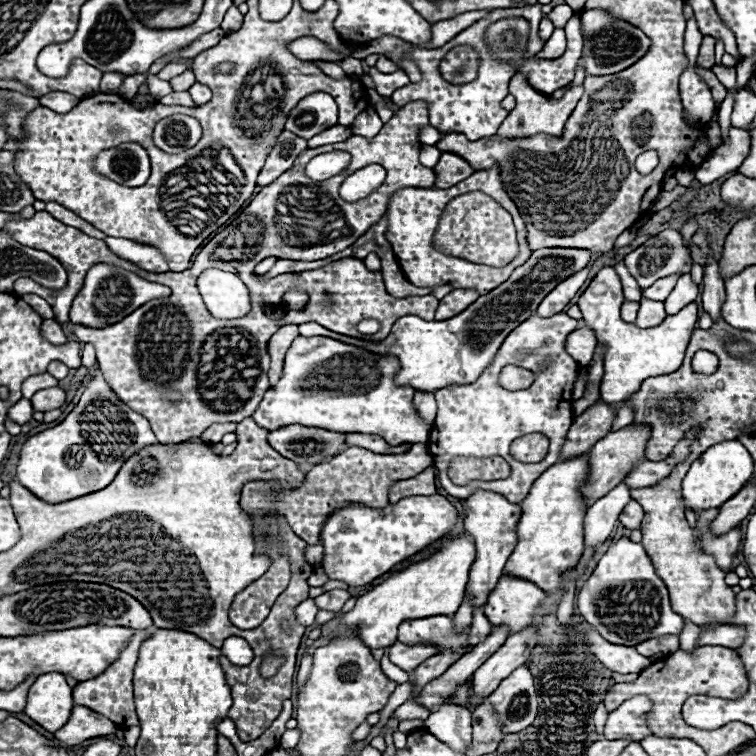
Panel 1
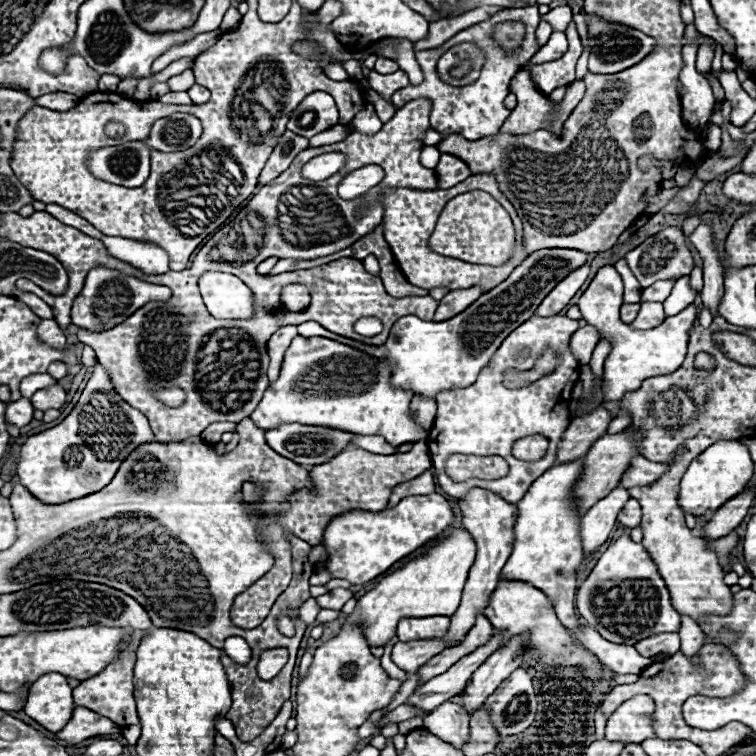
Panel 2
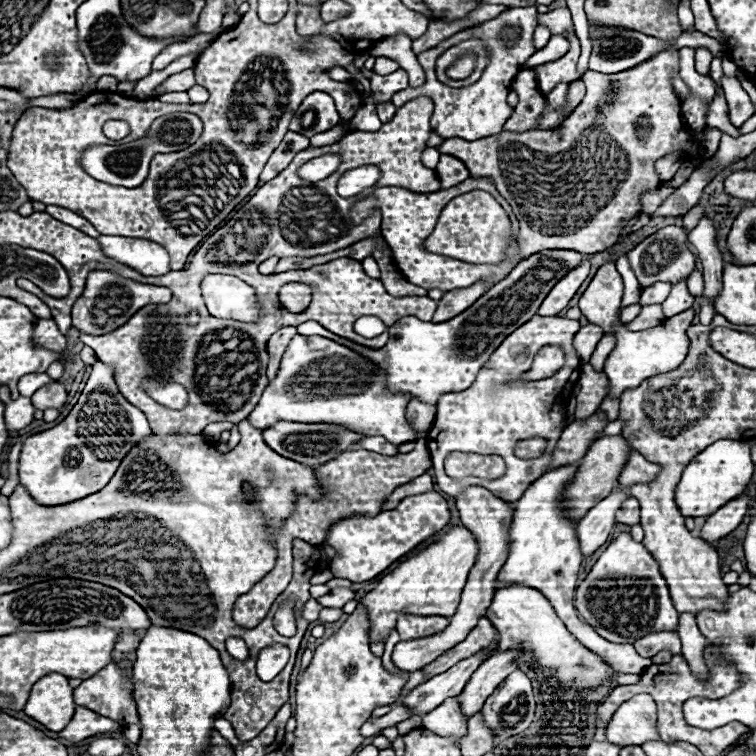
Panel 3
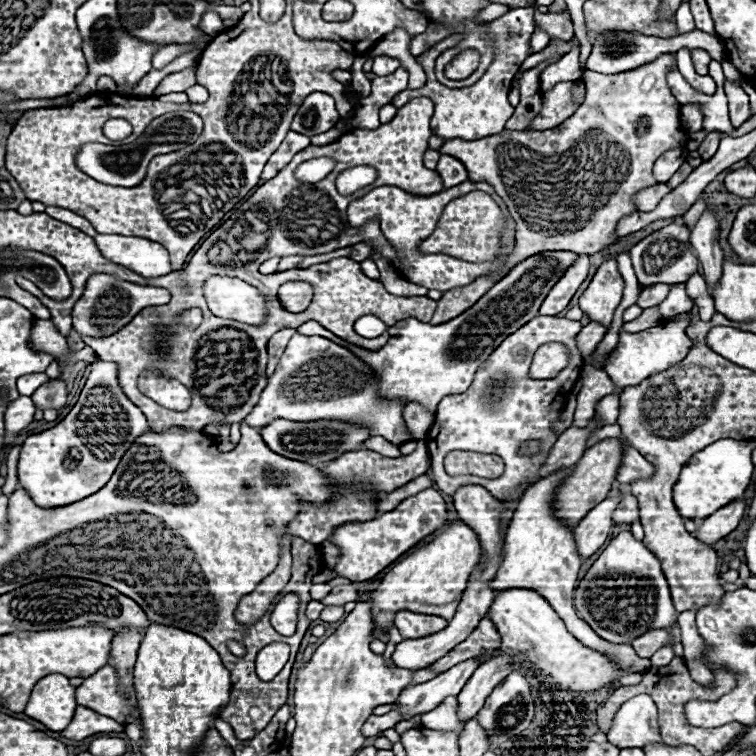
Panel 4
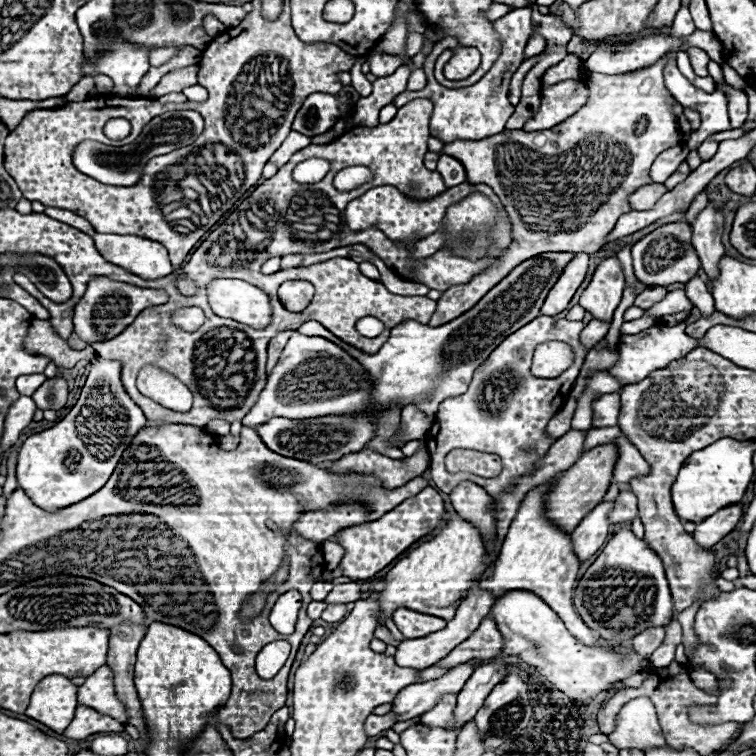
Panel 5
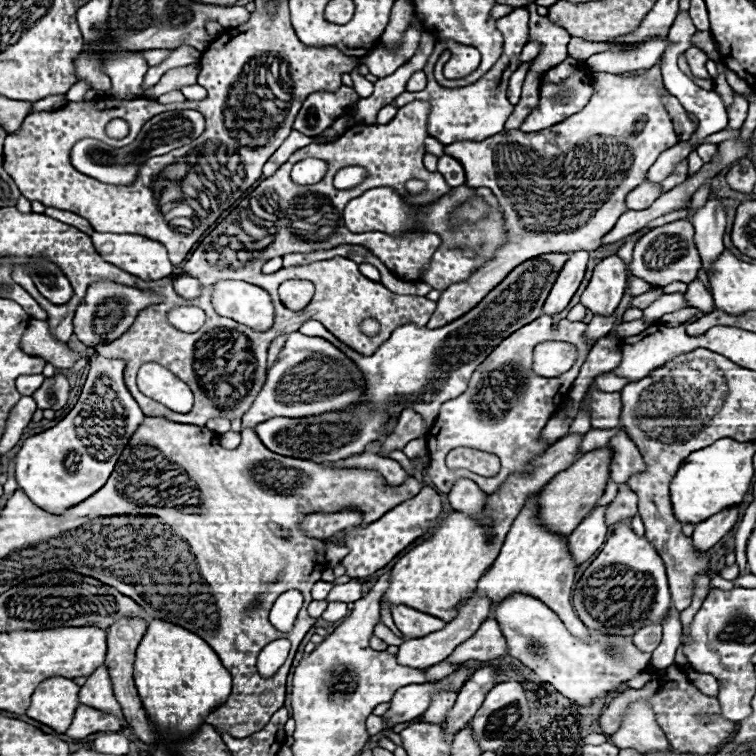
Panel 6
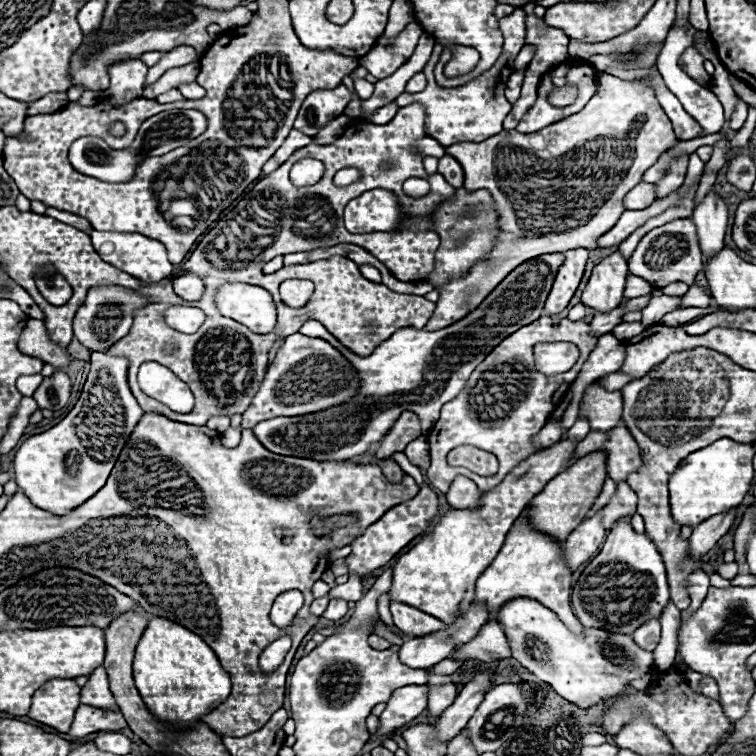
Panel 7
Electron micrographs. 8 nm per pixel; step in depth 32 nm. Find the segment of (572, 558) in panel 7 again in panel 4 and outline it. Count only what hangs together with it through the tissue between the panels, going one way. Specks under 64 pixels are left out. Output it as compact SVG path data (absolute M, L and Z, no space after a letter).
M622 494L602 500L574 528L574 538L582 558L590 558L608 540L610 528L614 526L612 514L614 514L614 508L618 508L620 500L622 500Z

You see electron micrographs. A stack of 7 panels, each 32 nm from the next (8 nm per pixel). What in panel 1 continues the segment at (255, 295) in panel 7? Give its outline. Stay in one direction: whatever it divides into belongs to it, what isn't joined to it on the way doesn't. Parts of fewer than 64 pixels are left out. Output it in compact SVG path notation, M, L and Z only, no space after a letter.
M218 268L200 274L199 292L216 318L242 318L250 312L250 294L242 280Z

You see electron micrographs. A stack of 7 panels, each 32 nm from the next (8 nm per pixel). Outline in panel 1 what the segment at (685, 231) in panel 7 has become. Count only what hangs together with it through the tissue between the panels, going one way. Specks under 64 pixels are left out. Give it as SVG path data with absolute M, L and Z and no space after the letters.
M664 230L658 236L652 236L634 252L630 252L624 258L624 264L636 278L640 288L646 290L660 278L666 278L676 272L690 272L692 258L690 252L682 246L680 232Z

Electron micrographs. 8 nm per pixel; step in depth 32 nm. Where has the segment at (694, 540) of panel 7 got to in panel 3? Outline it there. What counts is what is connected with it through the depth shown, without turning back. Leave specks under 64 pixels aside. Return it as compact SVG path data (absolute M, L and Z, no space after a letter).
M742 494L734 500L730 500L728 504L724 504L720 510L716 510L706 520L706 524L702 526L700 538L706 540L706 542L716 542L716 540L728 536L742 522L742 518L746 516L750 504L752 504L752 498L746 496L746 494Z

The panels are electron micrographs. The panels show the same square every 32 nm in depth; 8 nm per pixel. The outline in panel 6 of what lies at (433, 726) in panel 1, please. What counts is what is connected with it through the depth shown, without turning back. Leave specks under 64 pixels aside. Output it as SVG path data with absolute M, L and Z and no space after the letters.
M440 692L440 694L436 694L432 706L422 716L422 722L442 726L446 722L446 718L448 718L450 708L454 706L454 702L456 702L456 692Z

